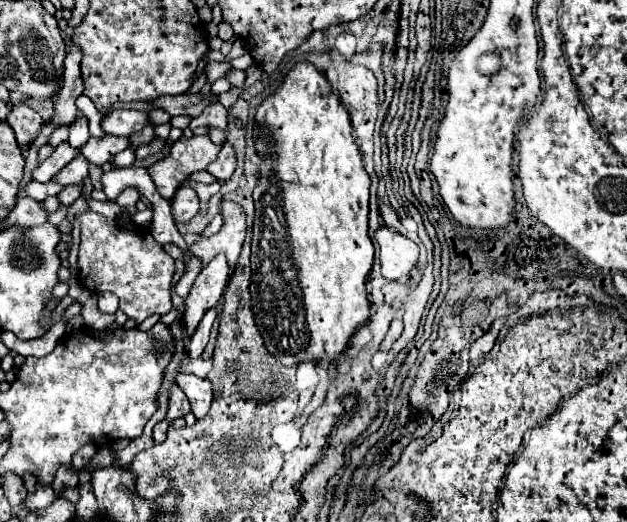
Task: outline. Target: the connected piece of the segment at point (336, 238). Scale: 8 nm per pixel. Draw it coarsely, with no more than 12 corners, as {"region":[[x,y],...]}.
{"region":[[310,63],[256,109],[252,313],[286,367],[370,321],[370,177]]}

